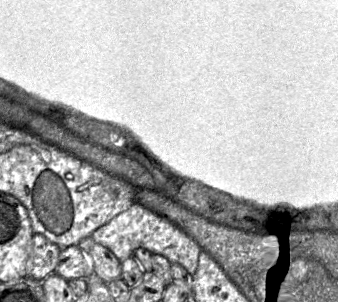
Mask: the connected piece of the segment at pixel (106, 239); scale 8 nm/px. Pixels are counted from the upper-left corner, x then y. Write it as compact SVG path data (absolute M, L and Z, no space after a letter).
M135 202L127 210L118 214L108 223L96 229L91 238L99 245L109 249L121 262L133 257L138 248L146 249L152 254L159 254L171 264L179 264L191 276L198 266L200 246L181 228L166 218L152 212Z

